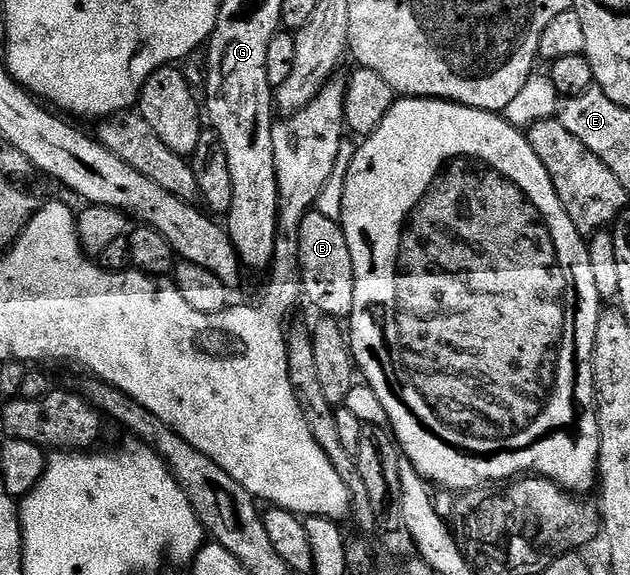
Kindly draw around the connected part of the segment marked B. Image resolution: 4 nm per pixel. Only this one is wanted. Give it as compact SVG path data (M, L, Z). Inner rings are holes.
M316 211L305 214L303 223L299 223L299 263L304 300L309 300L318 309L318 314L348 318L355 303L355 271L351 263L351 251L347 247L347 235L338 218Z

